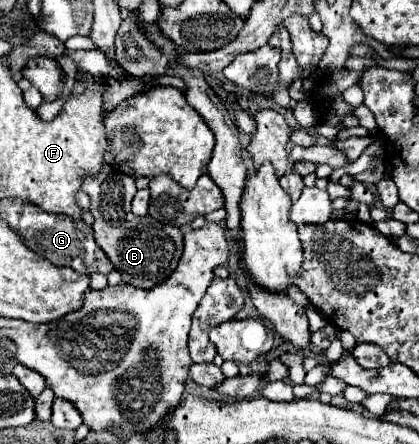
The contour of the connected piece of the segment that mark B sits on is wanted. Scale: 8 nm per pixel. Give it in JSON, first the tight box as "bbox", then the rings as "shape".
{"bbox":[82,164,182,290],"shape":[[[104,164],[102,172],[94,178],[88,178],[82,184],[82,190],[90,196],[92,206],[90,212],[94,214],[94,238],[96,244],[106,252],[114,268],[122,274],[126,284],[136,288],[150,290],[152,286],[162,284],[178,266],[182,256],[182,232],[172,224],[160,224],[150,216],[136,218],[130,210],[130,202],[136,194],[134,178],[112,170],[112,166]]]}

